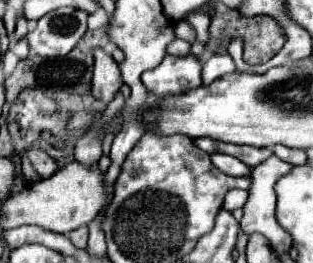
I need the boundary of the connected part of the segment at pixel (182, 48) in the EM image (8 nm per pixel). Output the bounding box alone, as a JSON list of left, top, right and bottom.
[167,39,191,57]

